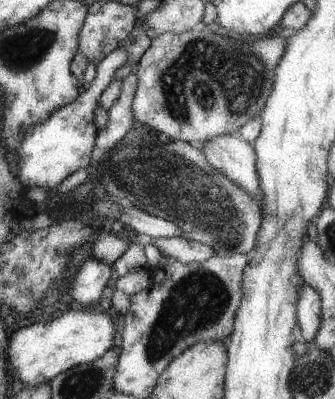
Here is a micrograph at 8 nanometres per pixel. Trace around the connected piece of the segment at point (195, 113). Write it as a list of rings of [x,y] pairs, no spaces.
[[[209,25],[187,30],[180,35],[158,33],[136,64],[135,120],[152,126],[172,140],[183,140],[198,147],[214,137],[236,132],[248,120],[258,117],[267,103],[277,64],[287,47],[286,35],[286,30],[280,28],[270,35],[248,38],[248,42],[242,42],[220,36],[218,29]]]

